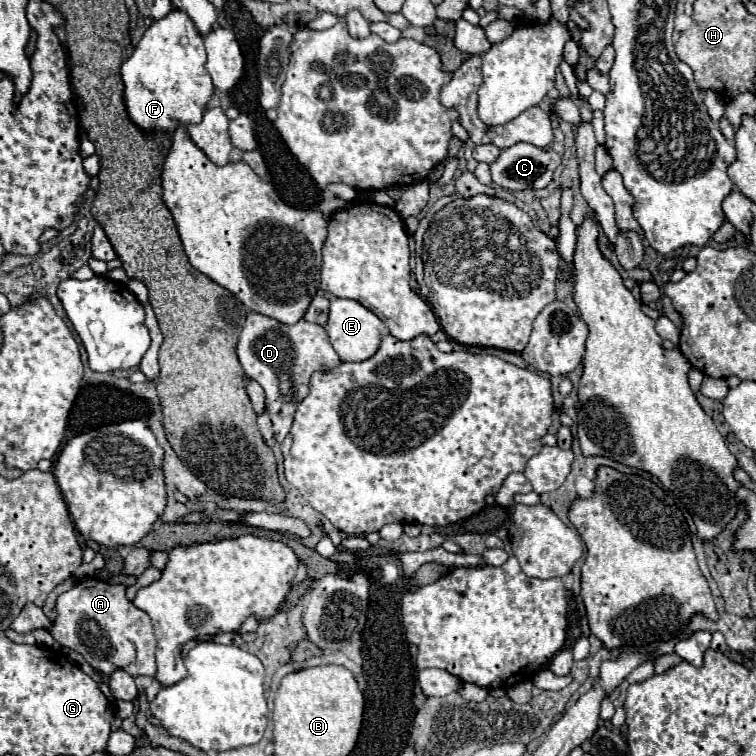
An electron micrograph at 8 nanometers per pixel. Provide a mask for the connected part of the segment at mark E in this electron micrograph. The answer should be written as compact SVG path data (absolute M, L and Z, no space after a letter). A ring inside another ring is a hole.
M332 298L330 320L326 324L326 332L330 336L330 344L334 346L342 362L362 362L362 360L372 358L372 354L376 354L376 350L380 348L382 336L388 334L388 328L374 312L364 308L360 302Z

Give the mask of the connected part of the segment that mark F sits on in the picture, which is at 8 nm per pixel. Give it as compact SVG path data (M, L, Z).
M172 10L162 20L152 22L134 54L122 64L124 104L130 120L146 134L174 132L178 126L200 122L202 112L214 92L212 78L204 68L204 40L196 32L194 22L182 10Z

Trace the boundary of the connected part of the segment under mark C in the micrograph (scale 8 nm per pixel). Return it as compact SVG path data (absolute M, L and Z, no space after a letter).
M520 142L504 148L496 162L490 164L492 180L508 190L546 188L554 170L560 166L560 156L554 150L542 150Z

